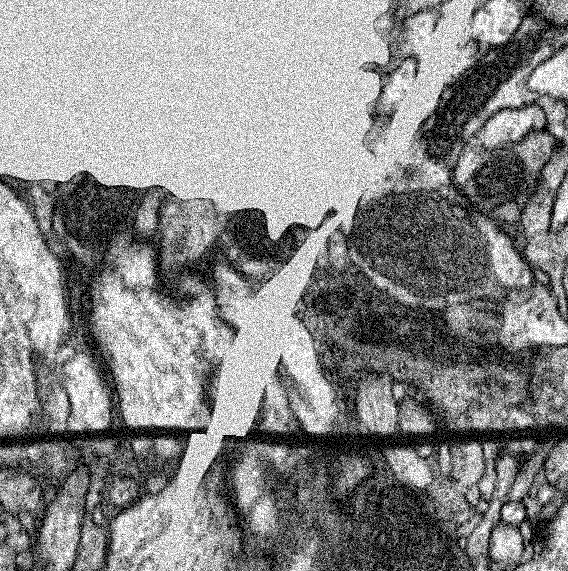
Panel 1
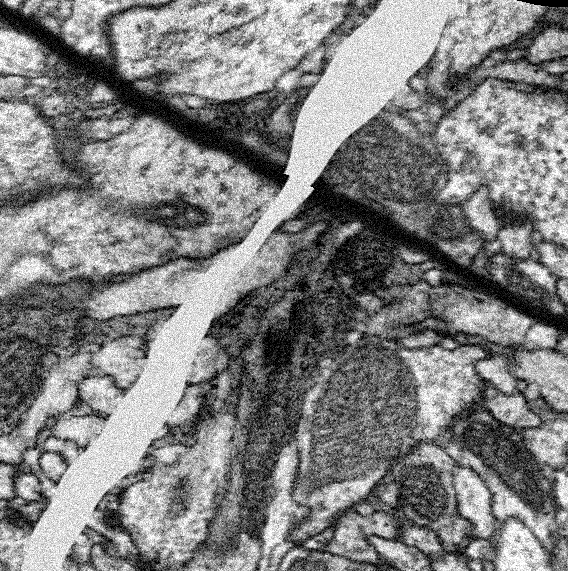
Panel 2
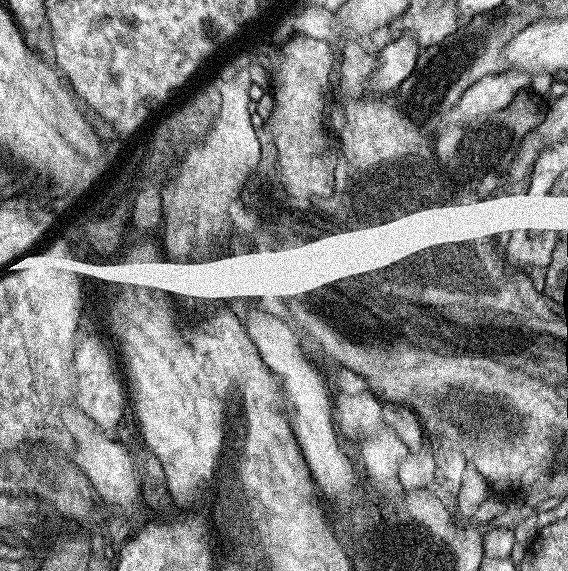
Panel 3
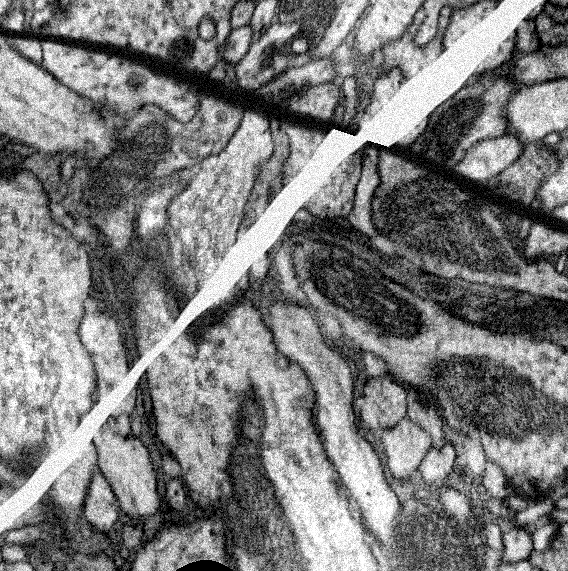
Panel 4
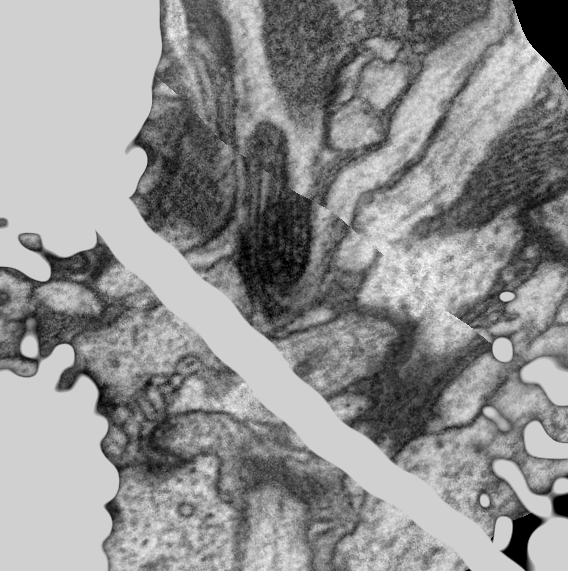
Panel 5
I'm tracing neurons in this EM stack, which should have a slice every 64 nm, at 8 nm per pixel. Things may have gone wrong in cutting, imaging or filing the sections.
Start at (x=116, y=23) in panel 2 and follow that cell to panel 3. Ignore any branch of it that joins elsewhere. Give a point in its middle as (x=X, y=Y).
(x=10, y=285)

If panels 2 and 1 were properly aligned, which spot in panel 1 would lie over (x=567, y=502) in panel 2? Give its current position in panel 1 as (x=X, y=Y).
(x=507, y=32)

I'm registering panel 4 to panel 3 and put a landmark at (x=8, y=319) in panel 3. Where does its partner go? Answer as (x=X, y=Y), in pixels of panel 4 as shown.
(x=14, y=305)

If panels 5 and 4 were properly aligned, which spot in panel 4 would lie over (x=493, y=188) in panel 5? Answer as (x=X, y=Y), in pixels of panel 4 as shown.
(x=261, y=505)

